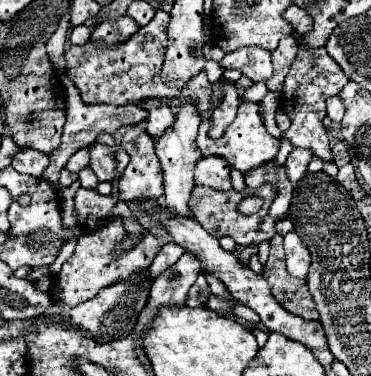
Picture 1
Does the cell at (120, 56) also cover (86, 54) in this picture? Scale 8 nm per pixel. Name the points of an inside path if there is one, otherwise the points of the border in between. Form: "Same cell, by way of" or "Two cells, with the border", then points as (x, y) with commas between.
Same cell, by way of (103, 52)

